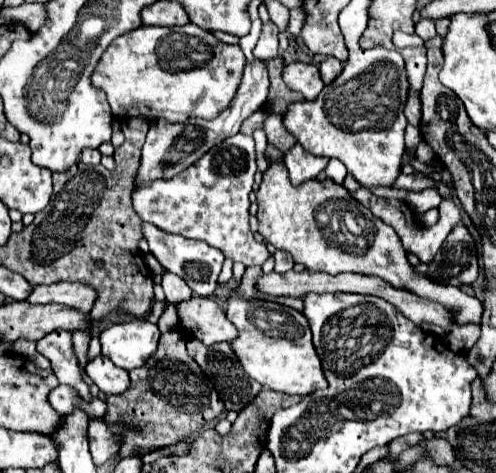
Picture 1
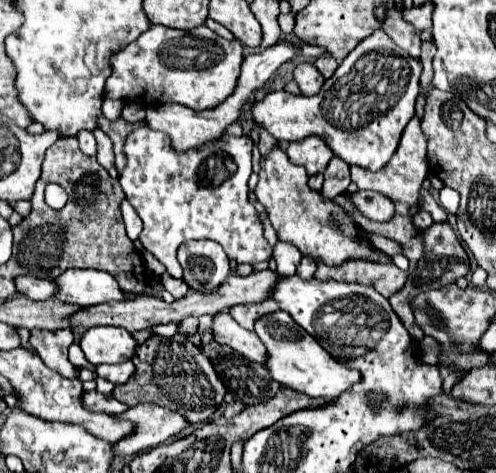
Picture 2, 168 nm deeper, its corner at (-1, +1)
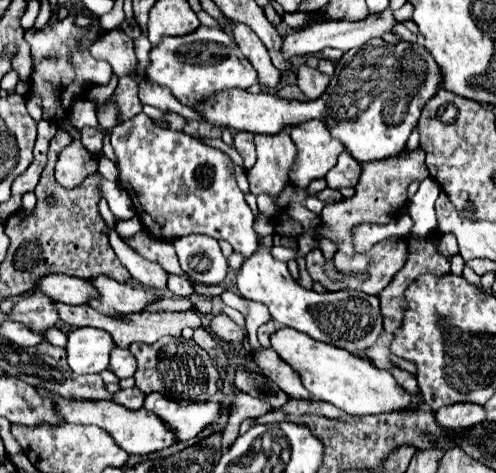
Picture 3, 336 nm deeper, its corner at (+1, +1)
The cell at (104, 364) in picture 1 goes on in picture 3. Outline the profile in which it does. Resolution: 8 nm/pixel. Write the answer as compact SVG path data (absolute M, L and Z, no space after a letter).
M116 347L112 351L112 357L110 357L110 367L108 367L118 379L126 379L126 377L132 377L134 371L136 371L136 359L132 357L132 353L128 349L120 349Z

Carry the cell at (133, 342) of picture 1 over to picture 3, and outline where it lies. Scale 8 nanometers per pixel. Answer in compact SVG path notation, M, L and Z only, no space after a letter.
M80 327L68 333L68 365L74 373L102 373L108 369L112 349L116 343L102 329Z

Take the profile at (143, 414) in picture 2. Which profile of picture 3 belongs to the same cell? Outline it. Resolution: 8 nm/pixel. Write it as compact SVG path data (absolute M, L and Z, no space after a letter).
M148 393L144 409L162 417L162 421L176 433L178 441L186 441L216 421L220 403L222 393L216 393L216 397L210 397L206 403L190 403L186 407L180 407L176 401L168 401L160 393Z

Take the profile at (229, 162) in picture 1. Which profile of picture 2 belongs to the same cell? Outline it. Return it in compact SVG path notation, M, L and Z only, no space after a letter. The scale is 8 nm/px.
M143 126L128 135L123 151L127 165L120 171L118 181L126 199L144 221L138 239L172 277L183 279L176 251L188 239L212 239L238 263L254 265L272 257L272 245L264 239L256 209L248 203L248 177L252 173L250 137L224 135L198 149L178 153L166 145L166 133Z

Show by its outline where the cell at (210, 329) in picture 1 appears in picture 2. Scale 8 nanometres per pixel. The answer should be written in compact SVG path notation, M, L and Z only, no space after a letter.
M218 313L214 317L214 339L222 345L230 345L250 361L266 365L266 347L262 345L258 335L240 327L228 313Z

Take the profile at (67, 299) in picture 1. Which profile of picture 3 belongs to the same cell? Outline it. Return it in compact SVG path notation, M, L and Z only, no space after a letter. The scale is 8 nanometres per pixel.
M96 275L90 279L92 287L98 291L98 297L88 301L96 311L108 313L108 315L120 315L120 313L136 313L142 311L148 301L158 299L158 295L150 289L142 287L130 287L120 285L114 279L106 275Z

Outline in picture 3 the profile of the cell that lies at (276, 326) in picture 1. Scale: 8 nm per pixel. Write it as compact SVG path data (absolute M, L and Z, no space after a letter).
M282 327L270 335L272 349L300 375L302 385L314 395L314 399L328 401L350 415L376 415L386 411L396 411L404 407L414 407L418 403L416 395L406 393L396 385L388 371L376 369L366 357L348 353L326 343L320 343L296 329Z

